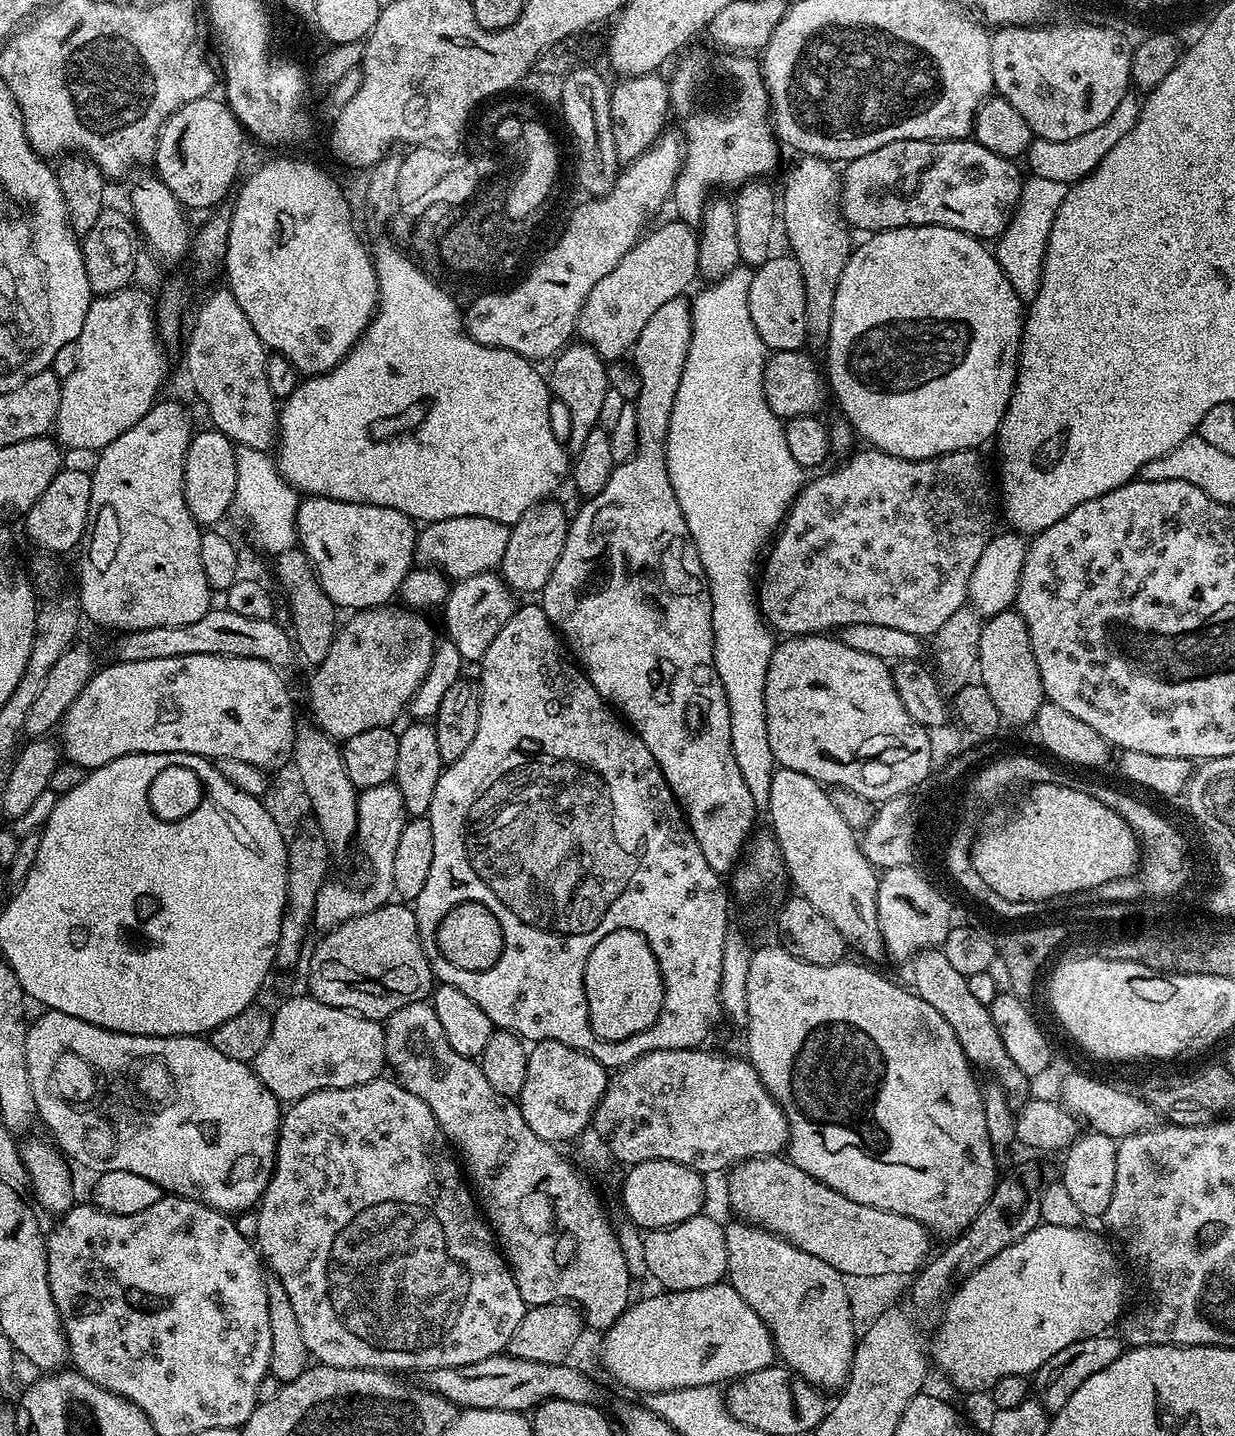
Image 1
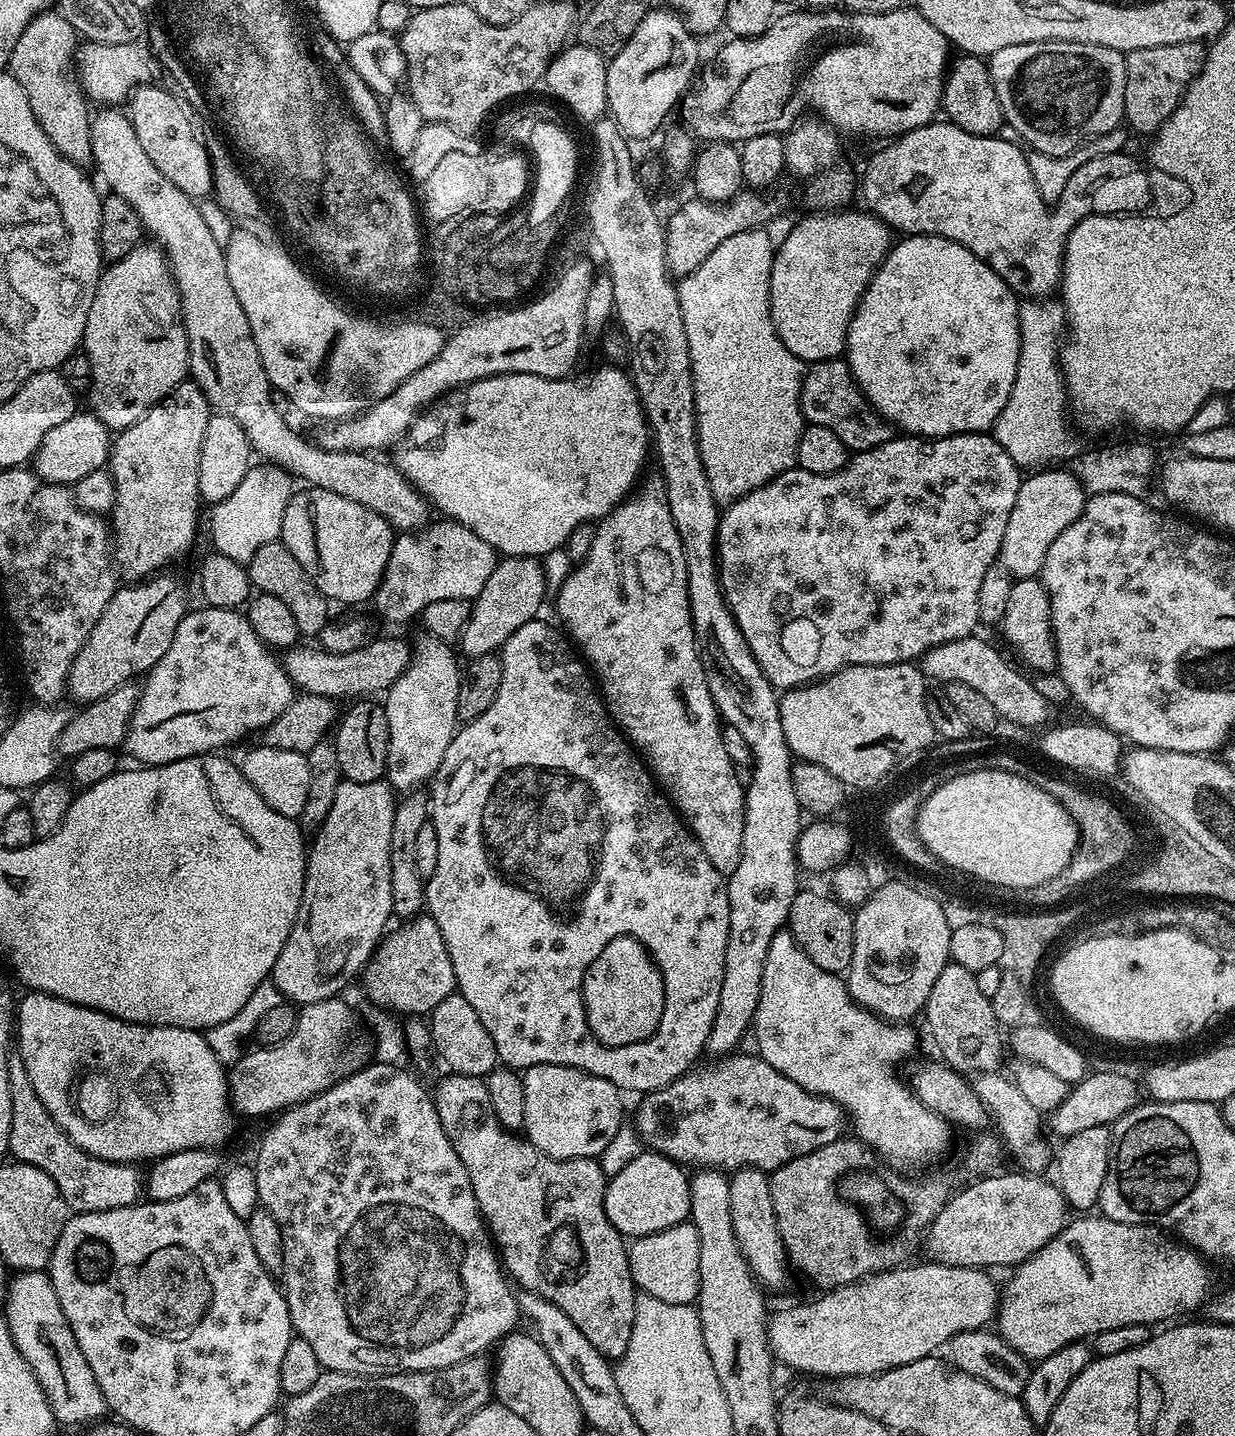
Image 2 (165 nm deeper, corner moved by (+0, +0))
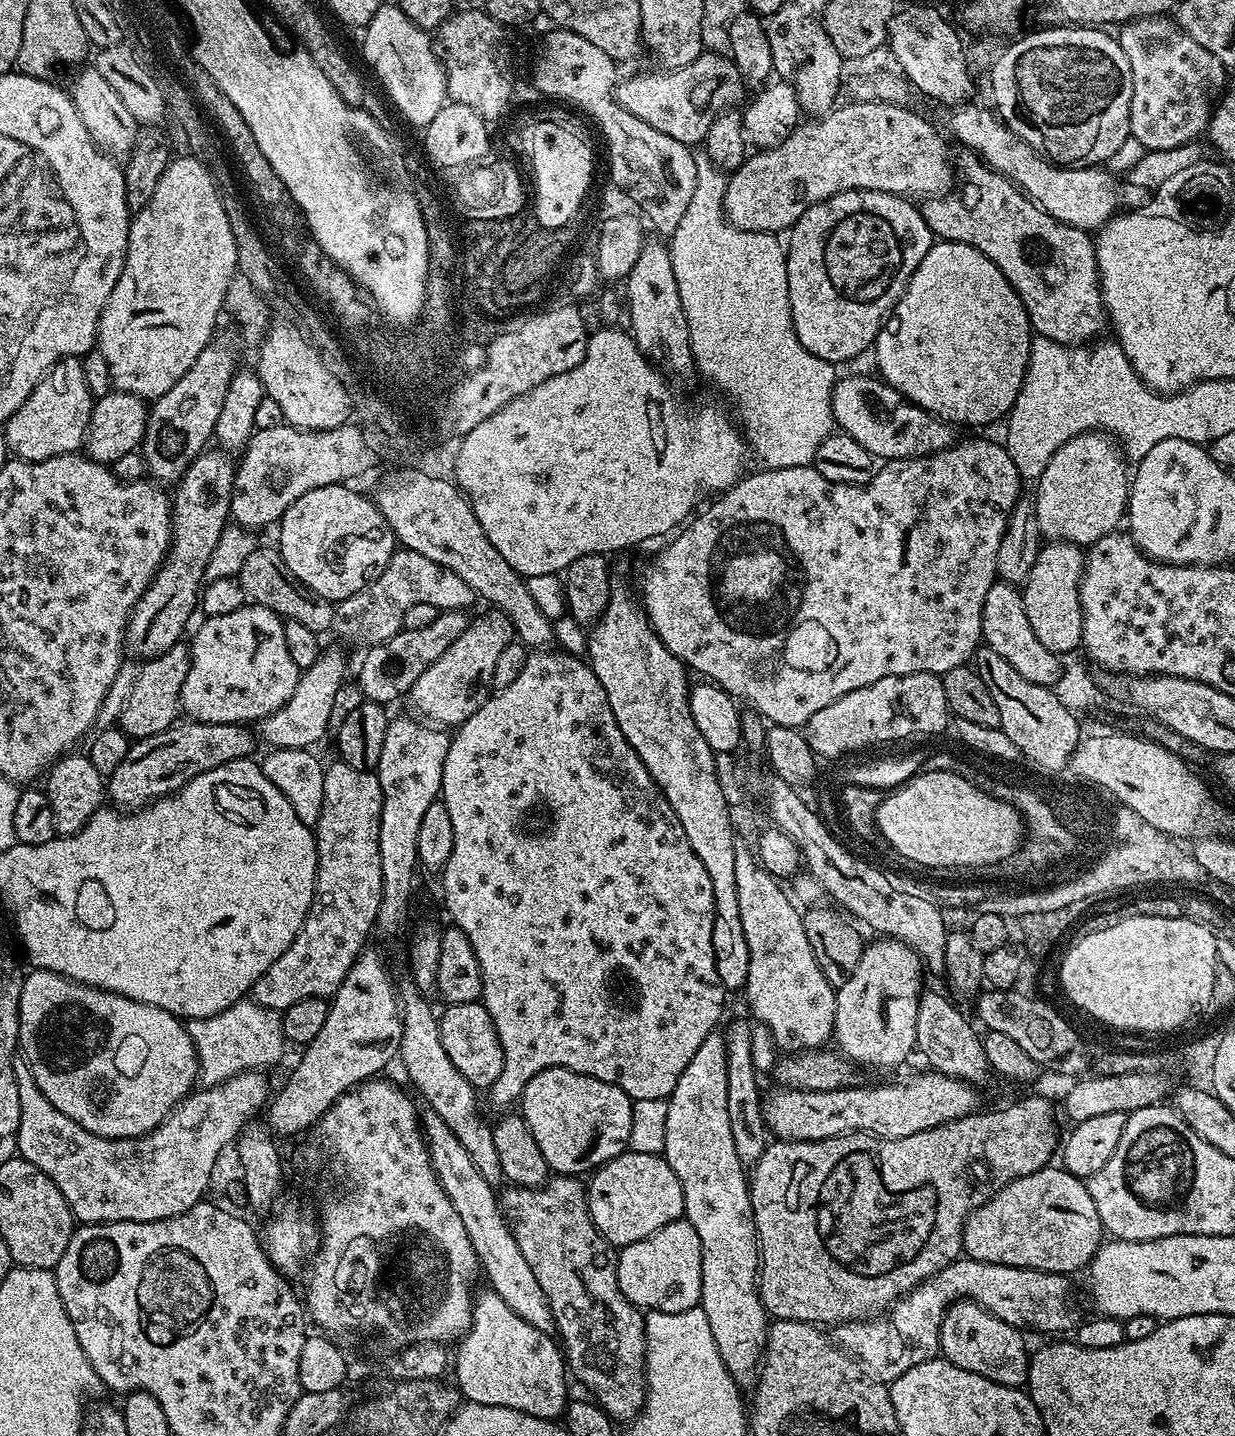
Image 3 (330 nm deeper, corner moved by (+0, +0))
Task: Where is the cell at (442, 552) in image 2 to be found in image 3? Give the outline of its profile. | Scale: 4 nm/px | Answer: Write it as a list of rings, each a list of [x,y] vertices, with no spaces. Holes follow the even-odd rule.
[[[401,547],[393,552],[386,570],[382,570],[378,578],[358,590],[358,594],[335,605],[332,628],[346,643],[353,644],[359,650],[367,650],[402,631],[406,610],[410,610],[410,606],[418,606],[418,602],[426,602],[437,610],[458,612],[471,609],[472,600],[474,593],[458,574],[412,549]]]

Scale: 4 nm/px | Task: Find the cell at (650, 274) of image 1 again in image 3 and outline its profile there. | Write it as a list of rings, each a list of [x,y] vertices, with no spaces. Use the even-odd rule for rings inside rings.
[[[841,103],[825,116],[800,122],[780,145],[753,151],[728,176],[724,191],[725,220],[743,232],[780,234],[791,229],[810,206],[839,192],[870,190],[908,198],[935,198],[951,189],[948,187],[952,184],[952,176],[954,180],[954,172],[948,169],[948,160],[944,157],[944,140],[926,117],[911,112],[911,107],[902,104],[847,103]]]

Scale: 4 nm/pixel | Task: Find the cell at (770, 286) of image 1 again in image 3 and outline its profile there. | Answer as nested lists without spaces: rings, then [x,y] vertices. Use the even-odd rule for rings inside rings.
[[[870,190],[839,192],[810,206],[787,236],[786,282],[794,334],[798,334],[798,342],[810,354],[837,366],[843,366],[875,345],[876,335],[908,287],[912,271],[926,258],[934,243],[930,226],[911,199]]]

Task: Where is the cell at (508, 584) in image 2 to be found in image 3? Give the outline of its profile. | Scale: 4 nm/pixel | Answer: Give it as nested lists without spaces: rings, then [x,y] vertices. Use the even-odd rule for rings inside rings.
[[[488,610],[469,623],[468,629],[450,644],[449,649],[411,688],[408,702],[421,719],[442,728],[456,728],[469,720],[488,697],[498,655],[510,643],[514,633],[511,621],[501,610]]]

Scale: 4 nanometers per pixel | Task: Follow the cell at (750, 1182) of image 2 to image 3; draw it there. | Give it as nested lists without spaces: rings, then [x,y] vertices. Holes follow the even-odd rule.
[[[732,1020],[726,1024],[722,1028],[726,1046],[726,1110],[730,1114],[730,1130],[734,1133],[734,1150],[738,1150],[738,1158],[745,1166],[754,1166],[758,1158],[762,1158],[770,1140],[770,1133],[760,1110],[762,1087],[760,1088],[759,1082],[756,1081],[758,1073],[751,1053],[754,1028],[744,1020]]]

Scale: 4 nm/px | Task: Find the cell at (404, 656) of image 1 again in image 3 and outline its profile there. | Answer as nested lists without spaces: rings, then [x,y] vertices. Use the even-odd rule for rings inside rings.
[[[177,722],[165,732],[137,740],[129,747],[122,766],[106,780],[106,792],[113,805],[124,810],[143,808],[153,800],[172,795],[198,774],[206,774],[206,770],[214,770],[226,762],[249,759],[258,743],[253,729],[251,732],[251,727],[242,724],[187,723]]]

